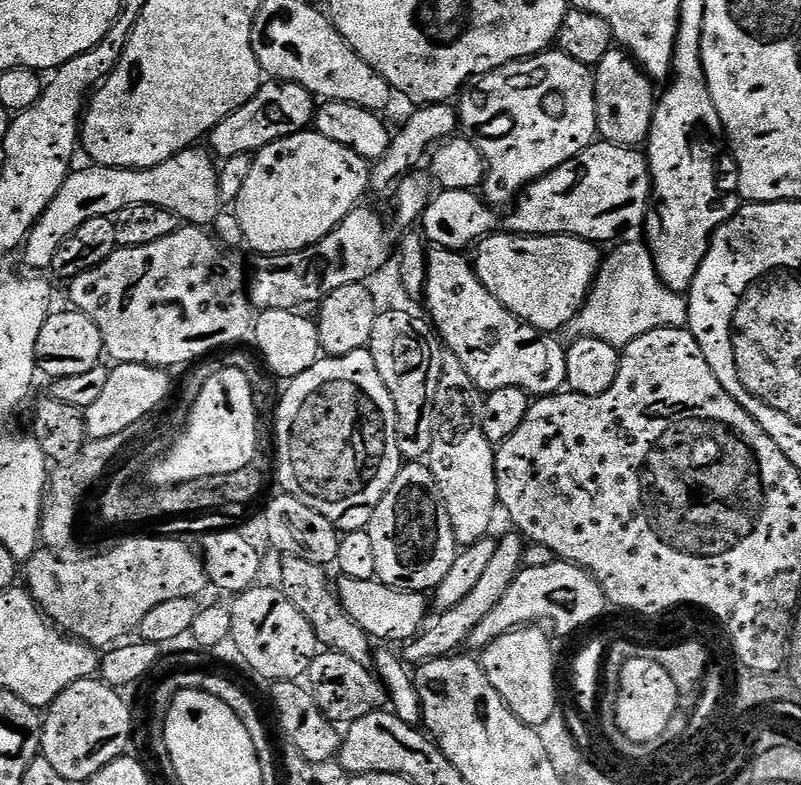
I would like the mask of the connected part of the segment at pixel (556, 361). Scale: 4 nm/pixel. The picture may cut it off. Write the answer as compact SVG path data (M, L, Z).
M435 246L427 249L428 279L426 287L426 301L431 323L438 329L438 335L447 351L458 356L466 373L473 379L477 387L487 394L494 390L507 388L521 388L529 397L539 398L559 393L568 383L566 378L565 345L556 341L555 335L540 332L534 326L525 324L513 312L506 310L486 286L476 276L476 269L471 259L467 260L464 252L451 252L445 248Z

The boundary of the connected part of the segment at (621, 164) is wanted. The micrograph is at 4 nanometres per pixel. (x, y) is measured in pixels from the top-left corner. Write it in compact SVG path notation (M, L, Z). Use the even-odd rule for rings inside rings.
M593 142L570 162L528 185L515 201L516 212L509 214L506 228L518 236L577 236L597 246L611 245L623 232L643 229L651 202L647 155L634 148Z

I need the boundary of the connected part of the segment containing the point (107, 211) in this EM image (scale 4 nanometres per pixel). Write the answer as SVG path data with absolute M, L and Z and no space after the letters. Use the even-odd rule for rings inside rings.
M204 146L182 150L174 154L174 158L153 168L87 167L69 171L66 182L62 182L62 190L54 194L54 202L46 206L42 218L38 218L38 222L30 230L22 245L24 260L32 267L29 269L51 269L58 246L67 236L74 234L74 230L78 230L82 222L99 216L116 216L123 208L132 204L170 210L170 214L174 214L188 226L215 225L218 214L222 211L218 194L218 164L211 151Z

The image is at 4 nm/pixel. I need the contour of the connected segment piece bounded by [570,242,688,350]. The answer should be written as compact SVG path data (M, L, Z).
M623 244L616 246L621 248L613 247L613 252L603 257L596 283L592 285L584 309L572 321L571 331L576 331L577 337L593 336L622 350L634 342L634 338L650 334L650 330L688 328L688 319L684 316L687 299L664 285L647 244Z

